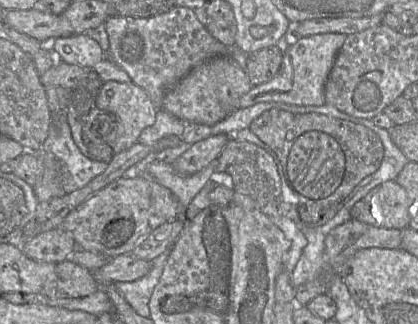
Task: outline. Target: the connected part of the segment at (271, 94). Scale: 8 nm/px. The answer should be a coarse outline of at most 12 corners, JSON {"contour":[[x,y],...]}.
{"contour":[[345,34],[289,39],[281,68],[239,108],[325,104]]}

